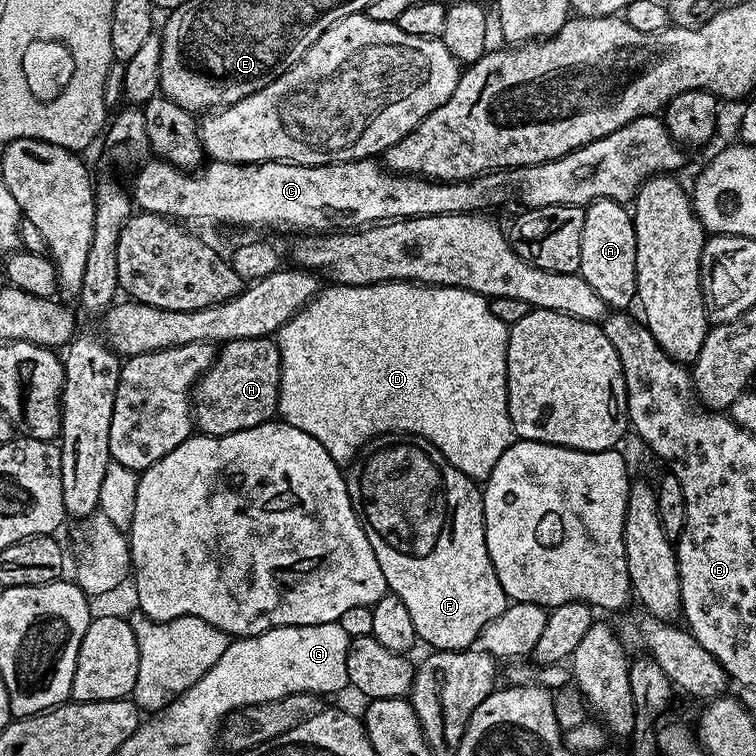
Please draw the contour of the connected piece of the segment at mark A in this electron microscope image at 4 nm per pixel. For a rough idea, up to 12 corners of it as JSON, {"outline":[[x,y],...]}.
{"outline":[[584,208],[580,277],[612,310],[636,300],[636,226]]}

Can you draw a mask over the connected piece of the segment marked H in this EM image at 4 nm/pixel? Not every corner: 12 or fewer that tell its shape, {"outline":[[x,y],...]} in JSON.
{"outline":[[230,340],[195,385],[194,424],[225,436],[273,419],[280,349]]}

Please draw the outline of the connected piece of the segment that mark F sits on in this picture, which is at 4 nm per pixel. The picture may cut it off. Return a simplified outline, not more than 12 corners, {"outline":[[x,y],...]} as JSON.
{"outline":[[388,434],[348,493],[429,649],[510,603],[484,498],[429,440]]}

